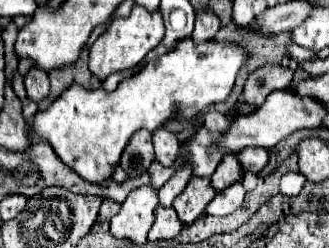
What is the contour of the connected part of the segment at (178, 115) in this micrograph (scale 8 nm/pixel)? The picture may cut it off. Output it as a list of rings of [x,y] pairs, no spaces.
[[[185,38],[175,46],[175,50],[163,54],[161,58],[147,62],[137,74],[123,80],[117,86],[117,90],[113,90],[113,92],[105,92],[99,88],[87,90],[81,86],[67,88],[45,112],[35,114],[35,122],[33,122],[33,126],[29,126],[29,132],[31,132],[31,136],[39,136],[41,140],[47,140],[53,146],[53,150],[57,152],[57,156],[63,160],[63,164],[67,164],[71,170],[75,170],[81,178],[85,178],[89,182],[103,182],[103,180],[111,178],[113,166],[119,162],[123,148],[127,146],[129,138],[137,130],[147,128],[149,132],[155,132],[169,118],[187,120],[187,122],[197,120],[203,110],[227,100],[241,68],[249,60],[251,60],[249,50],[235,42],[209,40],[209,42],[195,44],[191,38]]]

